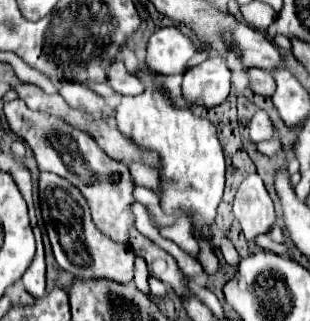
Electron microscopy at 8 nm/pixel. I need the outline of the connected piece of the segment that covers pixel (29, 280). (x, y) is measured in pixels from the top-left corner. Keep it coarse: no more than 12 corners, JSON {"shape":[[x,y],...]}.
{"shape":[[35,226],[35,258],[23,274],[25,290],[37,298],[45,292],[42,230]]}

